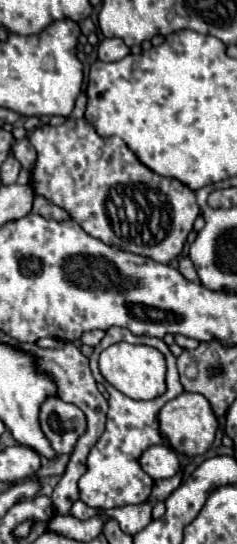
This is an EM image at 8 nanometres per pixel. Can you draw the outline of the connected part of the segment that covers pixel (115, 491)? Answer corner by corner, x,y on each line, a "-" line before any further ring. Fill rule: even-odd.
109,328
105,332
105,338
99,342
99,346
95,346
91,358
91,372
93,378
97,382
101,382
107,392
109,392
109,412
107,412
107,428
103,432
103,436
99,438
99,442
93,446
89,458
87,458
87,474
79,480
79,490
81,490
81,500
93,508
115,508
115,506
127,506
127,504
141,504
149,498
151,488
153,488
153,480
141,470
139,466
139,456
153,444
161,444
163,438
159,434
159,422
157,422
157,412
163,408
165,402
177,398
179,394
183,394
183,386
179,382
179,372
175,366
175,356
171,354
169,346
161,340
161,338
151,338
151,336
135,336
131,332
127,332
127,328
-
117,342
129,342
129,344
147,344
147,346
155,346
167,362
167,376
165,376
165,384
167,390
165,394
153,398
153,400
133,400
129,396
125,396
123,392
119,392
117,388
113,388
99,372
97,368
97,358
99,354
109,348
111,344

